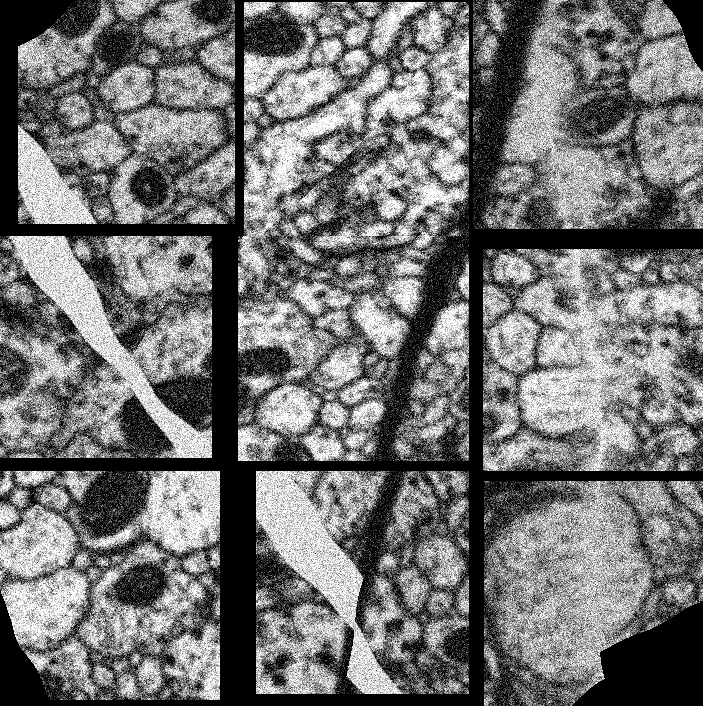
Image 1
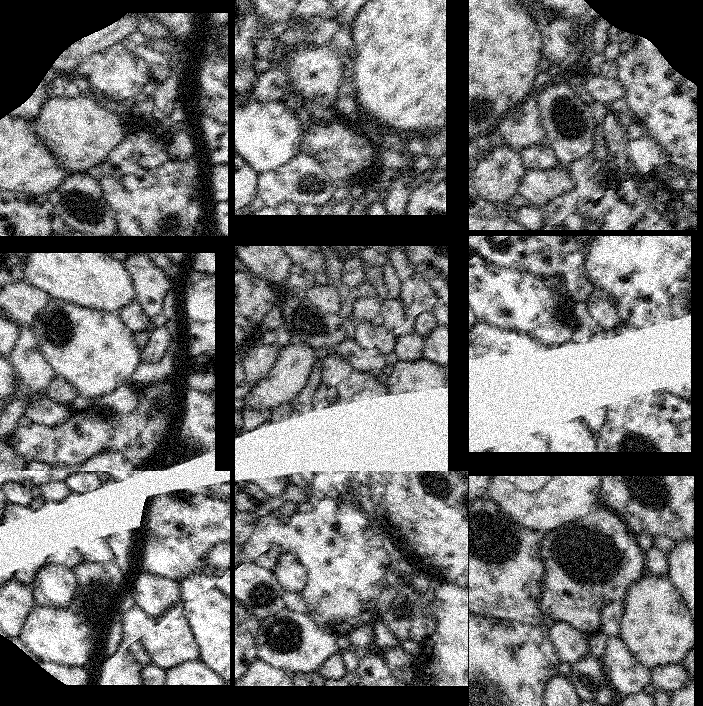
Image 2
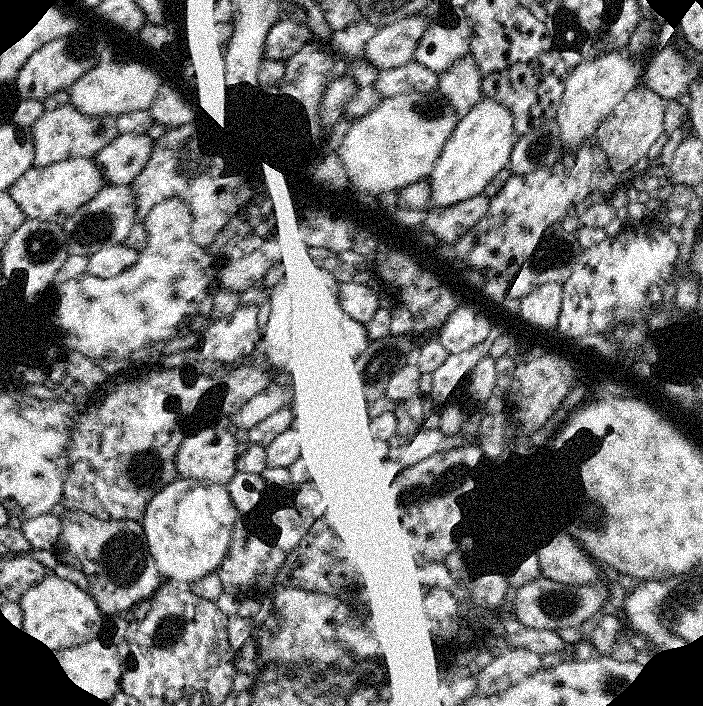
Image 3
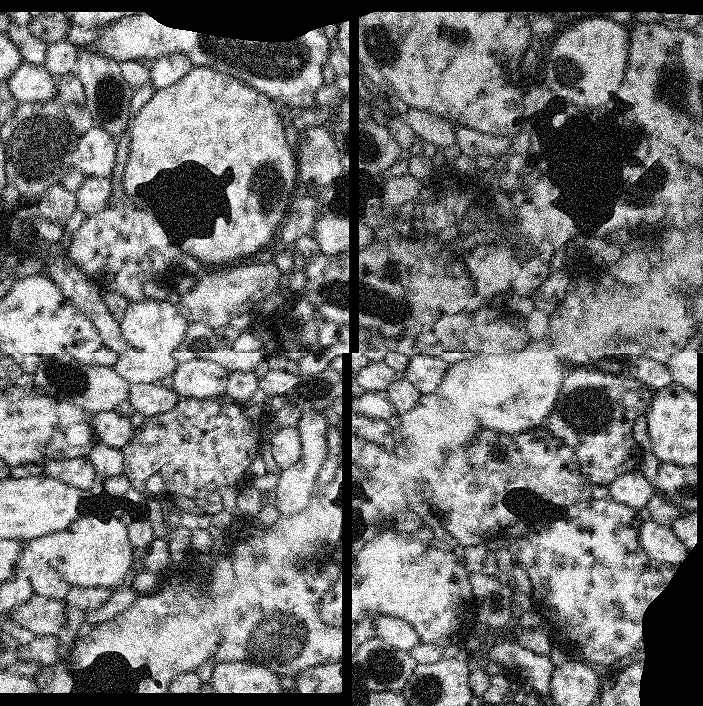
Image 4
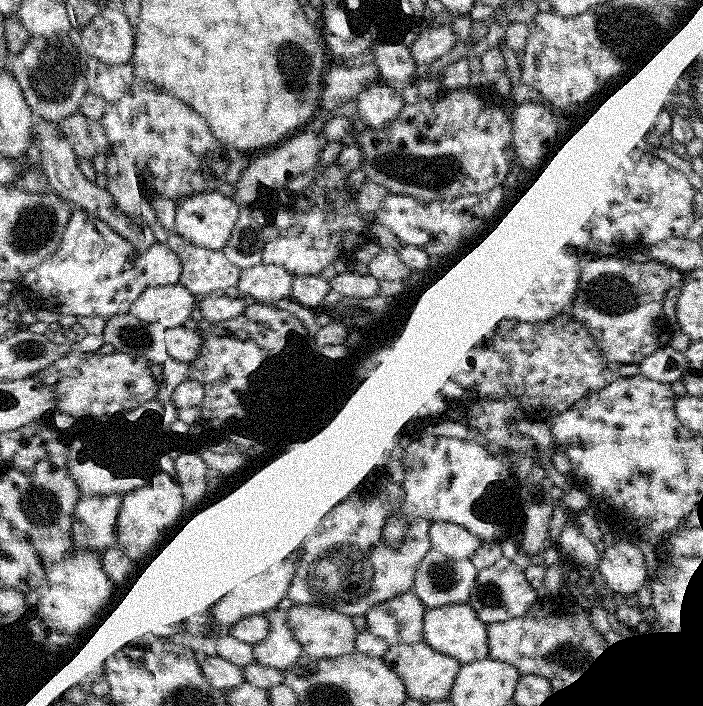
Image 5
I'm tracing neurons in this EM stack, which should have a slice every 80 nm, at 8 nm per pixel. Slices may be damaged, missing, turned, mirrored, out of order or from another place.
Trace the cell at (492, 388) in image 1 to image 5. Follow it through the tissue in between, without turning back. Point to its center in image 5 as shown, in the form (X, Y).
(245, 248)

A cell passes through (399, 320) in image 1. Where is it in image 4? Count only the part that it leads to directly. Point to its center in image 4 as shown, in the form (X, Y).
(296, 484)

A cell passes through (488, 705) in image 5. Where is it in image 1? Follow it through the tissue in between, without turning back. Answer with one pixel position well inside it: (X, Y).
(128, 88)

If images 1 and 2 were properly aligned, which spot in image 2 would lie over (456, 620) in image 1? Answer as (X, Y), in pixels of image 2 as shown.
(547, 132)

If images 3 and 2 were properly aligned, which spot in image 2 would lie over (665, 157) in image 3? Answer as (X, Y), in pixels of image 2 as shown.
(112, 95)

